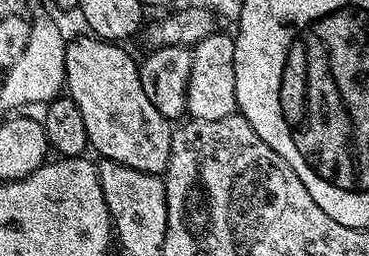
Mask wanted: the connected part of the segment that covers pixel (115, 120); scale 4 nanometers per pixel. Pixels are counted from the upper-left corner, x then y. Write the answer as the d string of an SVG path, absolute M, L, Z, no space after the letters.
M86 36L74 41L72 38L66 44L65 83L68 97L83 115L90 146L97 148L106 161L123 163L144 173L164 174L173 142L171 125L143 95L138 62L133 62L124 44Z

